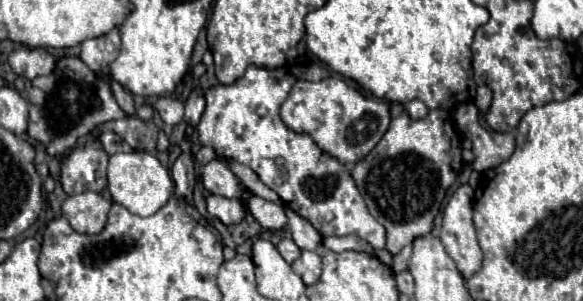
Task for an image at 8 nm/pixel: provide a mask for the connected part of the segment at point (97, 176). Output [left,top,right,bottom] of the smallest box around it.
[60,140,108,194]

